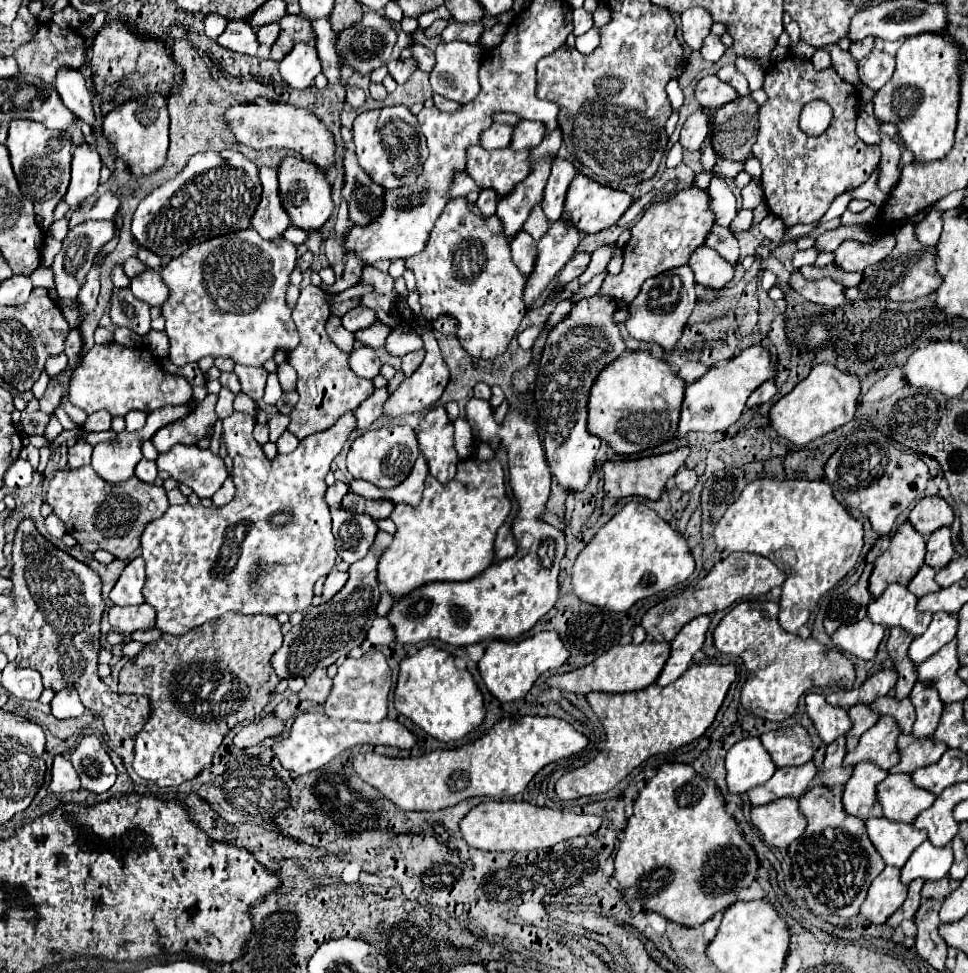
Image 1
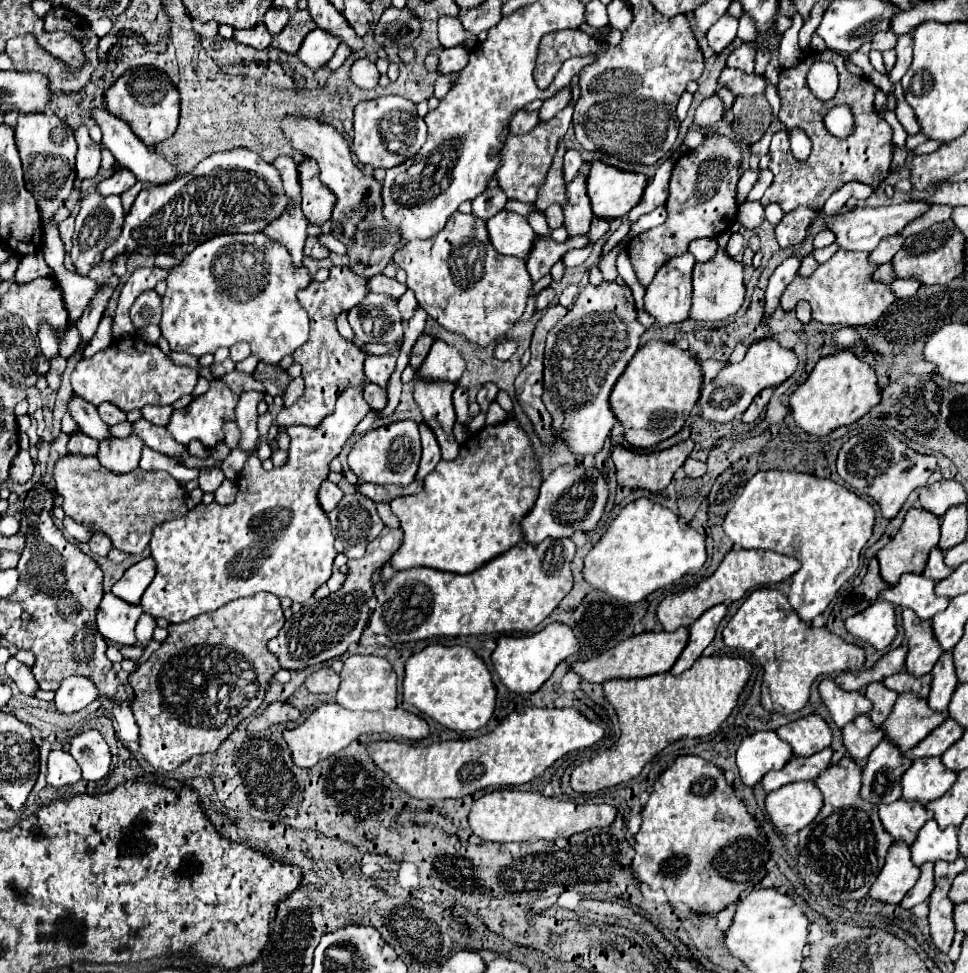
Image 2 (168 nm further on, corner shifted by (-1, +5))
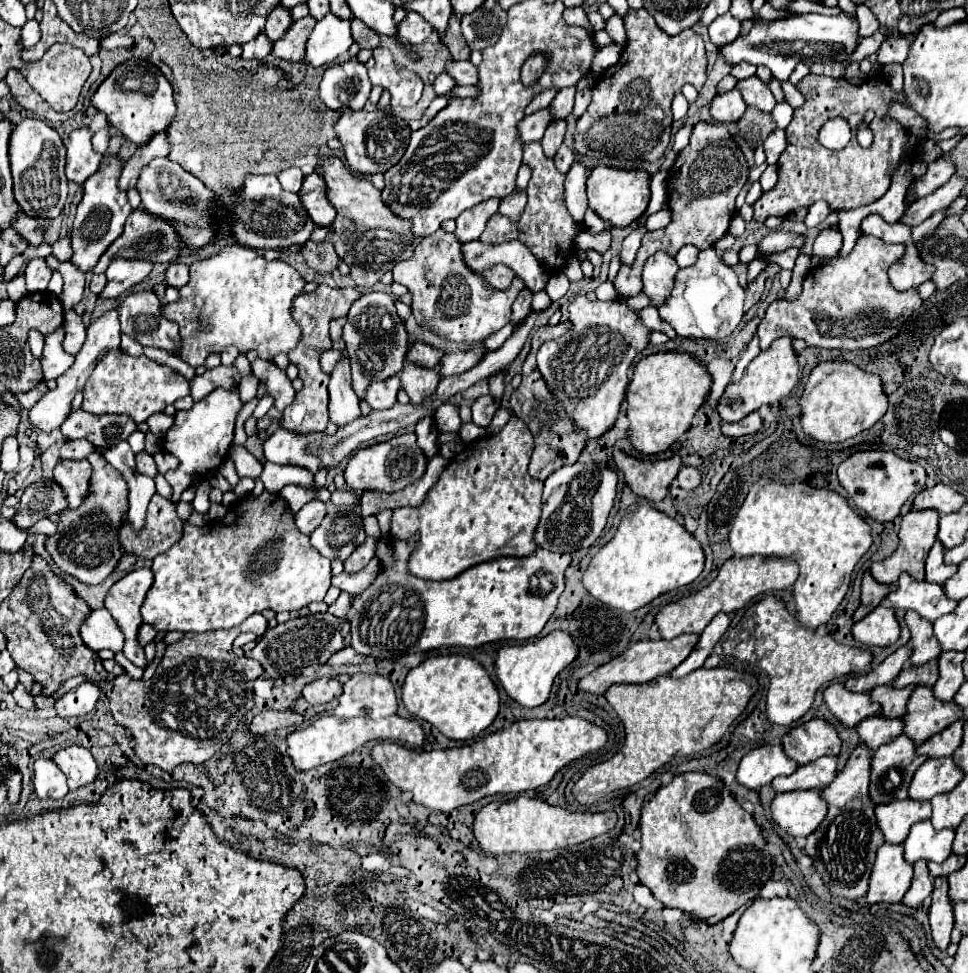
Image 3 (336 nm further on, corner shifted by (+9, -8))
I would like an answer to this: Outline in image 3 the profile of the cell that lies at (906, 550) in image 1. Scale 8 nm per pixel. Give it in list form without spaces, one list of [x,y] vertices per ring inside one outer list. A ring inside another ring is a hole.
[[[928,509],[906,513],[902,517],[902,527],[900,527],[900,533],[898,533],[898,537],[900,537],[898,549],[890,557],[886,557],[884,561],[872,563],[872,567],[870,567],[872,577],[878,583],[884,583],[884,585],[896,583],[902,573],[908,573],[916,581],[922,581],[924,579],[924,561],[926,561],[926,555],[928,555],[930,547],[936,543],[936,531],[938,531],[938,513],[928,511]]]

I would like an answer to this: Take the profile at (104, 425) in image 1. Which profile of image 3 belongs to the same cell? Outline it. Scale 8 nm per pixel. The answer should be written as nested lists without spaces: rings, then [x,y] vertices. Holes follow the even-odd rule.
[[[78,409],[66,417],[60,429],[66,439],[88,439],[98,449],[108,449],[136,431],[136,423],[126,415],[92,415]]]

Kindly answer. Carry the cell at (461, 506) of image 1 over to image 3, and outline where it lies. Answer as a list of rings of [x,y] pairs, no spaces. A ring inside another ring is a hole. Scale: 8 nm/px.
[[[512,417],[498,435],[468,443],[442,471],[422,505],[392,511],[392,537],[408,541],[414,533],[420,533],[408,557],[410,575],[446,581],[478,563],[506,555],[524,557],[536,549],[534,529],[538,525],[542,481],[528,475],[532,447],[532,433],[524,421]]]

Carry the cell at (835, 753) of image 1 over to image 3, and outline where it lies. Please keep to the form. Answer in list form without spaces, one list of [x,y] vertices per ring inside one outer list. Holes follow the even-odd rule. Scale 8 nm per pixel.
[[[870,717],[860,721],[856,727],[856,733],[860,737],[860,743],[870,749],[876,751],[880,745],[890,743],[892,739],[896,739],[902,733],[902,721],[894,719],[894,721],[886,721],[884,717]]]

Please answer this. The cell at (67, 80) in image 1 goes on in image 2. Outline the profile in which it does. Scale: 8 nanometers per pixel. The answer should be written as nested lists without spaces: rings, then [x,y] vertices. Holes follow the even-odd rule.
[[[94,110],[92,116],[94,116],[96,124],[102,128],[102,134],[104,134],[102,146],[108,148],[108,150],[116,156],[116,160],[118,160],[120,166],[132,170],[138,180],[160,186],[160,184],[168,184],[168,182],[172,182],[172,180],[176,180],[176,178],[182,176],[172,162],[168,162],[164,156],[158,156],[158,154],[154,152],[154,148],[144,146],[144,142],[142,142],[140,138],[136,138],[136,134],[132,132],[132,128],[130,128],[124,120],[112,116],[112,114],[106,112],[106,110]]]

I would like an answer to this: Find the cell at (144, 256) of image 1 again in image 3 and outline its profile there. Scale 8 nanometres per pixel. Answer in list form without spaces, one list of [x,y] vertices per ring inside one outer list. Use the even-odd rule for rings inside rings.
[[[170,263],[166,269],[166,283],[180,289],[188,281],[188,265],[184,263]]]

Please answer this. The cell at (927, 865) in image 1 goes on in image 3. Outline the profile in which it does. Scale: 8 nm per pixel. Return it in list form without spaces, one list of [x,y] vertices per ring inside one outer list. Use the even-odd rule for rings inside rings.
[[[922,821],[912,827],[906,843],[904,843],[904,859],[906,863],[916,863],[920,859],[942,863],[952,853],[952,829],[934,831],[930,821]]]

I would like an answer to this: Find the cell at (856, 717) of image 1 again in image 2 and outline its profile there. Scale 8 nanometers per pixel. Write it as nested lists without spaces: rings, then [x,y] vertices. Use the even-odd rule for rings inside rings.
[[[884,682],[880,684],[868,684],[866,688],[866,696],[874,702],[874,708],[870,712],[870,718],[874,724],[884,724],[884,720],[888,718],[888,714],[892,712],[892,704],[898,698],[898,692],[892,692],[888,688],[884,688]]]

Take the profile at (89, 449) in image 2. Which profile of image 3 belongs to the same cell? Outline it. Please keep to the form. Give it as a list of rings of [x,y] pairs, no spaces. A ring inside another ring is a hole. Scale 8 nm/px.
[[[76,439],[76,441],[66,441],[60,449],[60,459],[86,459],[92,451],[96,451],[94,445],[90,445],[90,441],[86,439]]]

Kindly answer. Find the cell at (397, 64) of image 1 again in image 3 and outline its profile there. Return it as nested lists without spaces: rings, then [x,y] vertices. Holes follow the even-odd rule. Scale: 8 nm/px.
[[[446,73],[438,75],[438,77],[436,77],[436,81],[434,81],[434,91],[436,91],[438,95],[448,93],[452,87],[454,87],[454,79],[452,79],[450,75],[446,75]]]

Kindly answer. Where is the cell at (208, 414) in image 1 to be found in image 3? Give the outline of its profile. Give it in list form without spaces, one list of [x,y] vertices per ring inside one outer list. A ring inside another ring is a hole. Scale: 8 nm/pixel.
[[[214,389],[208,397],[194,403],[188,411],[176,411],[174,425],[166,433],[162,447],[164,451],[178,457],[180,465],[176,471],[170,471],[164,475],[166,481],[174,489],[172,501],[178,503],[180,495],[186,487],[190,487],[192,477],[206,477],[212,471],[220,467],[220,463],[226,459],[228,447],[234,441],[234,421],[238,411],[242,409],[242,401],[238,395],[238,389],[226,391],[226,389]]]

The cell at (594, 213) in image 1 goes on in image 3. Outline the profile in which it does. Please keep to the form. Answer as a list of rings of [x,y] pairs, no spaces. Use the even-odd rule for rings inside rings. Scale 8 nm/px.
[[[594,167],[588,177],[588,207],[612,227],[634,223],[650,201],[650,175],[646,171],[622,171],[612,167]]]

